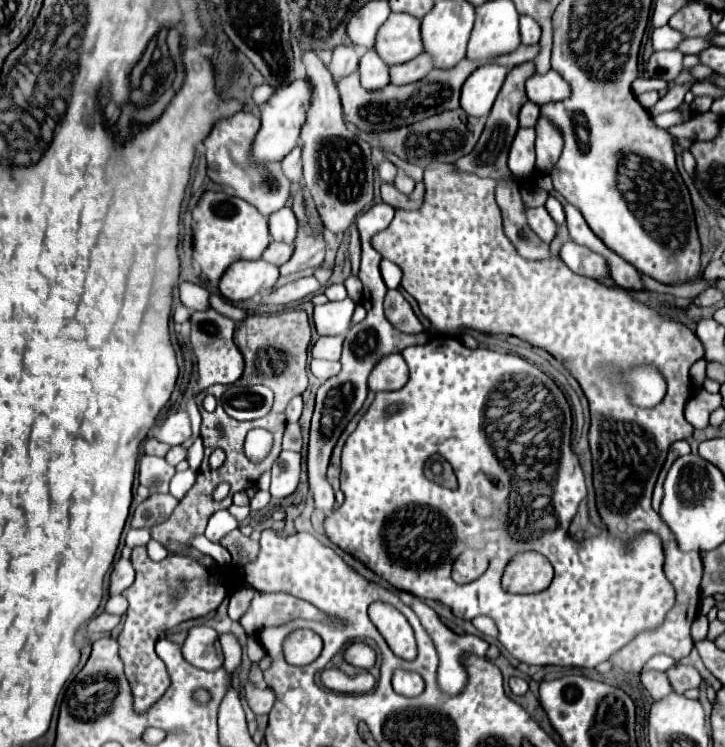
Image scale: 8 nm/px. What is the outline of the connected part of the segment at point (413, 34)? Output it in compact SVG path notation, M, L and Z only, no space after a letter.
M390 13L376 37L376 51L388 63L406 63L424 51L420 19L408 13Z

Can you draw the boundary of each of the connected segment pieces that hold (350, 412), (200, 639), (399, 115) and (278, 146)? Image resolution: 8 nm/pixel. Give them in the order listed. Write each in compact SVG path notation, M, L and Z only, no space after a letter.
M380 203L370 207L366 213L362 213L356 219L358 231L360 231L360 241L362 241L362 263L360 263L360 281L364 285L364 295L362 295L362 305L368 311L366 319L360 321L358 325L352 325L346 341L344 341L344 351L342 351L342 371L336 377L330 377L316 393L316 409L314 409L314 417L312 417L312 427L310 427L310 443L308 443L308 481L310 481L310 493L314 497L314 507L320 511L330 513L334 509L334 491L326 479L326 469L328 469L328 461L332 455L332 449L338 441L338 437L342 435L344 427L350 423L350 419L362 409L366 395L368 395L368 375L372 371L372 367L388 353L400 353L402 349L410 347L410 345L422 345L428 341L426 333L416 333L416 335L408 335L408 333L400 333L398 329L394 329L388 319L384 317L384 309L382 309L382 301L386 295L386 285L382 281L380 275L380 261L382 255L378 251L372 249L370 239L374 233L386 229L390 225L394 217L394 207Z
M208 626L192 627L182 645L182 655L198 669L214 671L222 665L224 655L216 649L218 633Z
M520 45L516 51L500 55L500 57L492 57L492 59L484 59L484 61L472 61L472 59L462 59L458 65L454 65L452 69L432 69L422 81L410 83L410 85L386 85L384 89L376 89L376 91L366 91L360 85L360 75L358 73L350 73L348 77L338 81L338 91L340 91L340 99L342 99L342 107L344 107L344 117L358 125L364 133L368 131L388 131L388 129L396 129L402 125L410 125L414 121L422 121L426 117L432 117L436 113L442 113L446 109L456 109L460 105L460 89L464 85L464 81L472 75L472 71L476 71L480 65L484 63L500 63L508 69L522 65L526 61L532 61L538 55L538 45Z
M298 79L292 85L280 87L274 91L274 95L262 105L262 127L252 143L252 163L254 165L266 165L266 163L278 163L282 161L296 145L300 129L306 121L306 109L312 97L312 87L306 79Z

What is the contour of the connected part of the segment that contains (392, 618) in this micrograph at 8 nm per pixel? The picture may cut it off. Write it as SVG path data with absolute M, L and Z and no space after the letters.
M372 603L370 605L370 619L380 631L380 635L386 639L388 647L402 659L416 657L416 641L414 631L408 623L408 619L398 611L392 609L392 605L386 603Z

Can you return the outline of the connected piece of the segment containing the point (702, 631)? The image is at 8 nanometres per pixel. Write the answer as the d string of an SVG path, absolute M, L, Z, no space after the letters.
M698 615L698 619L692 625L692 639L694 641L704 639L706 637L706 631L708 631L708 619L706 619L706 615Z

